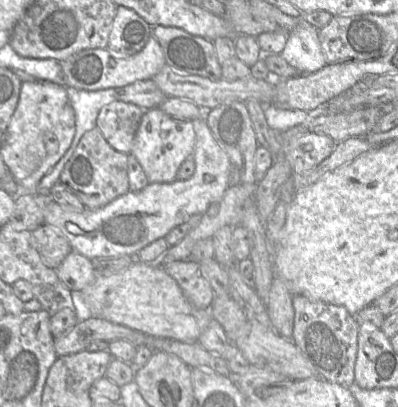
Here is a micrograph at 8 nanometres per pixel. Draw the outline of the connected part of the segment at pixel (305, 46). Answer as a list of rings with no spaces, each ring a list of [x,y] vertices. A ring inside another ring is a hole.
[[[300,17],[280,53],[301,74],[314,73],[327,65],[322,51],[319,30]]]

